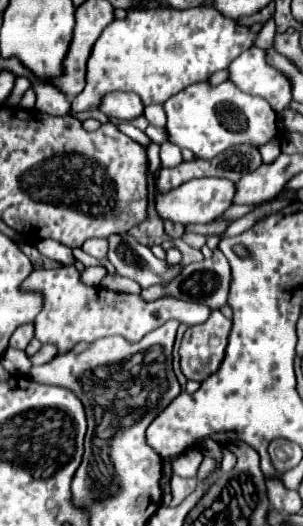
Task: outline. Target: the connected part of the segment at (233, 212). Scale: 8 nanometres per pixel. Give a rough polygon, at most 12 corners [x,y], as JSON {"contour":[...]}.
{"contour":[[232,205],[220,219],[236,221],[252,213],[258,205]]}

